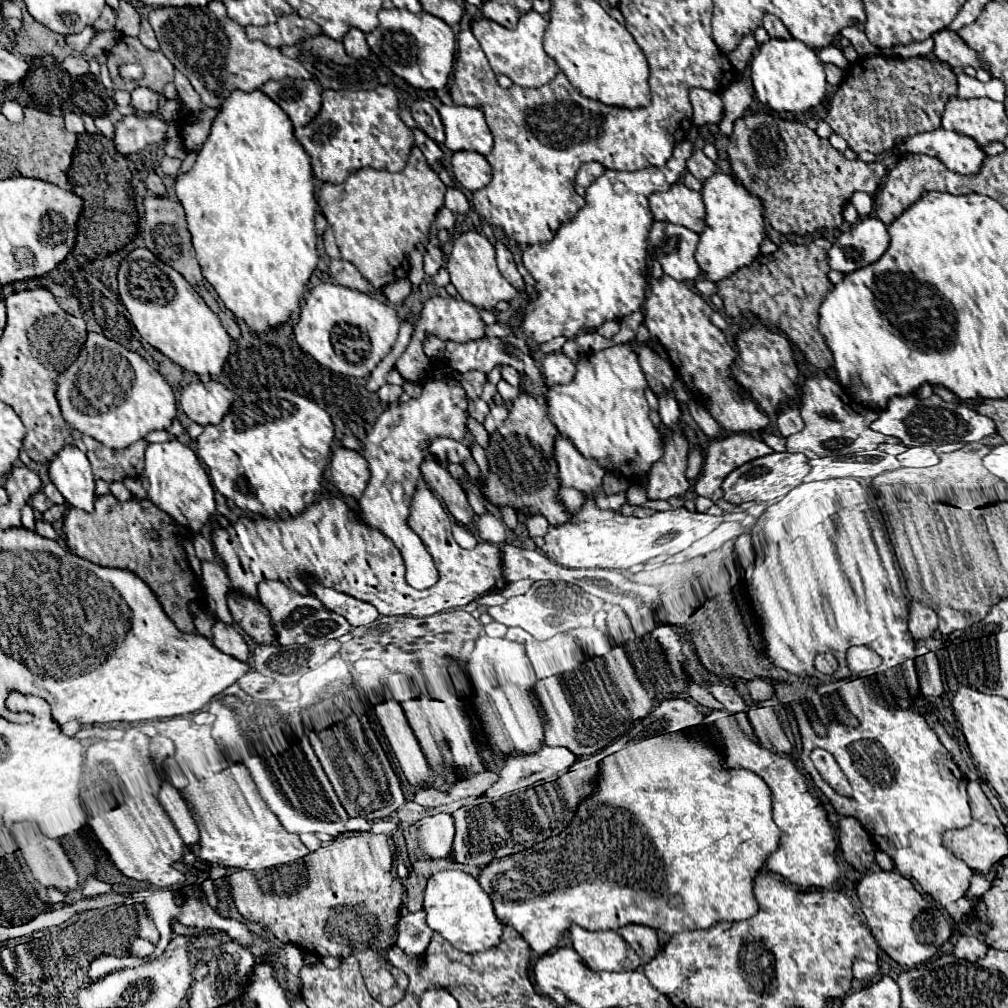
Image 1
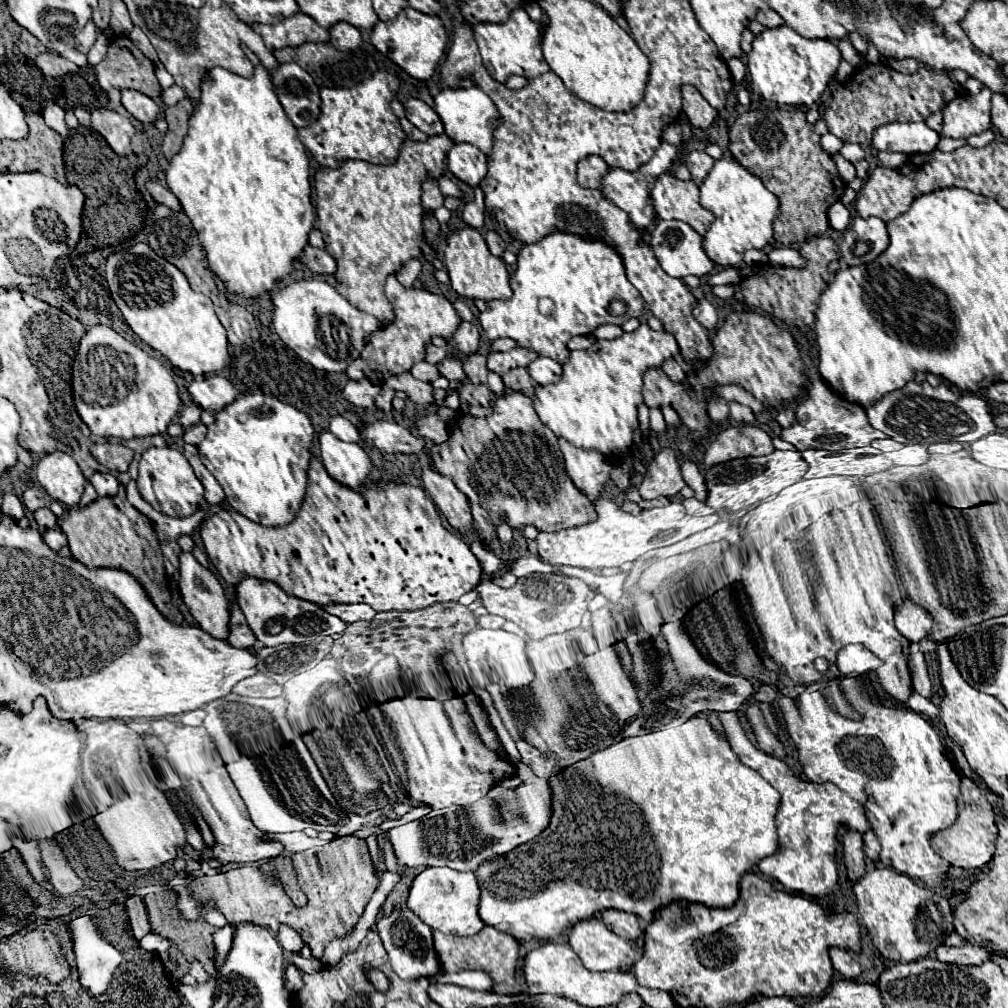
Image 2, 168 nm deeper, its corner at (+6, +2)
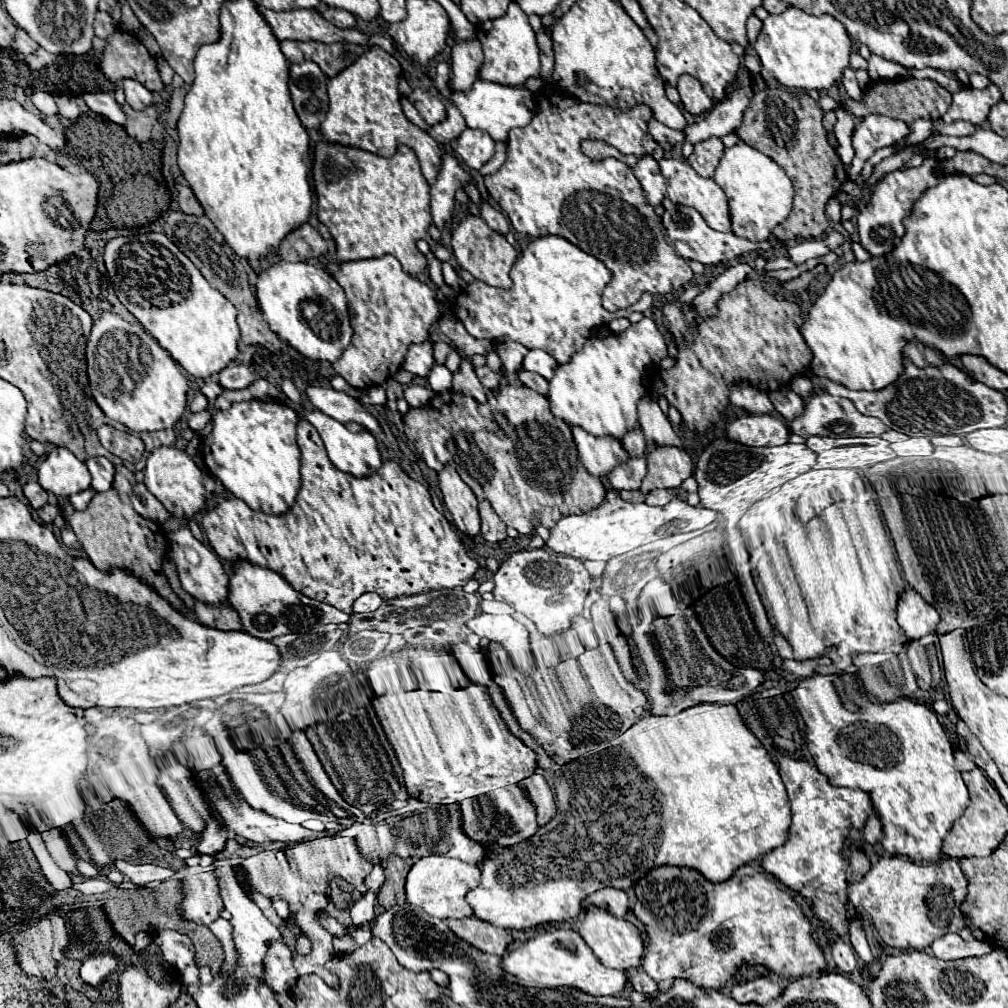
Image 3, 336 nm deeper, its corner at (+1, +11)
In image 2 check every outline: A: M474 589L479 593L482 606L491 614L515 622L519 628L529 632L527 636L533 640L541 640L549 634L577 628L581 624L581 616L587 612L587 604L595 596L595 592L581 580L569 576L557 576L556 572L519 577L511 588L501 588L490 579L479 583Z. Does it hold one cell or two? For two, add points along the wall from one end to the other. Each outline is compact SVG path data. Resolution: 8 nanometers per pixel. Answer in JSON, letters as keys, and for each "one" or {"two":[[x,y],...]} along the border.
{"A":"one"}

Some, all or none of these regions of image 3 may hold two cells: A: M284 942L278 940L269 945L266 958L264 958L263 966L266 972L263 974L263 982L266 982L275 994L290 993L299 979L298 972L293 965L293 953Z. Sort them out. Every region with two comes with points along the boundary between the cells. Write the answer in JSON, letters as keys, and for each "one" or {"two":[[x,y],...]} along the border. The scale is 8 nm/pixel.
{"A":"one"}

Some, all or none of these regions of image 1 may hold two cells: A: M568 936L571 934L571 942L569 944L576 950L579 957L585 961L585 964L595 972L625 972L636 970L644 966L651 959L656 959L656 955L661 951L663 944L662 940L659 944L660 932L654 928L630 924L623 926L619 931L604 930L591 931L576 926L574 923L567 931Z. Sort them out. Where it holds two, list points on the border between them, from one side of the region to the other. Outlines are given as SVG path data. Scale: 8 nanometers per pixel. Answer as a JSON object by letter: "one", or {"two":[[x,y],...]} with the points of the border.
{"A":{"two":[[618,931],[631,948],[643,965]]}}

